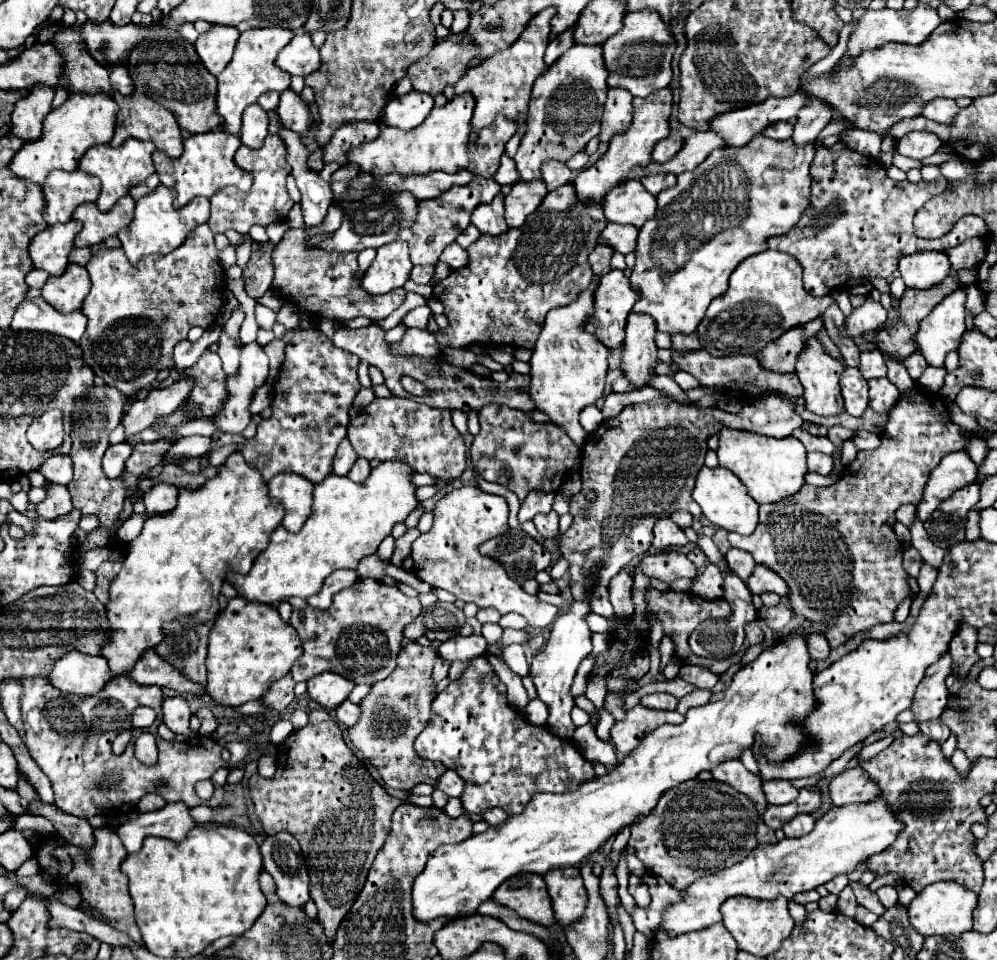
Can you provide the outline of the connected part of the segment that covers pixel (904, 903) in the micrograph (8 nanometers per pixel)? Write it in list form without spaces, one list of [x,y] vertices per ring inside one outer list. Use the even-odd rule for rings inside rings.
[[[906,884],[897,886],[896,889],[898,892],[898,905],[907,908],[911,901],[916,897],[916,892],[909,886],[906,886]]]

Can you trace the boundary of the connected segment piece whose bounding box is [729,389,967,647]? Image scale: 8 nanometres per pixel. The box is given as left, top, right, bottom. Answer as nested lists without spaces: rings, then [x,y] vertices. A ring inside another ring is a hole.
[[[921,389],[909,395],[901,395],[901,399],[889,411],[889,421],[883,429],[881,445],[873,451],[859,451],[857,459],[849,465],[849,475],[843,475],[831,487],[805,485],[799,493],[787,497],[785,501],[761,505],[755,533],[751,537],[729,533],[729,543],[731,547],[749,551],[759,565],[775,571],[789,587],[787,599],[793,613],[807,621],[825,623],[823,635],[831,647],[839,647],[861,629],[893,621],[897,605],[909,595],[907,573],[901,565],[905,549],[893,531],[893,525],[897,523],[895,511],[905,503],[917,505],[933,467],[939,465],[943,455],[965,449],[965,443],[967,439],[963,429],[949,419],[941,397]]]

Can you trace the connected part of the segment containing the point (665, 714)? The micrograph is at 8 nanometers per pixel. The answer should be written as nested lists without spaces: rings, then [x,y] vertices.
[[[635,705],[625,713],[625,719],[615,721],[611,727],[611,741],[621,755],[629,755],[641,739],[665,723],[681,723],[685,717],[677,711],[657,711]]]

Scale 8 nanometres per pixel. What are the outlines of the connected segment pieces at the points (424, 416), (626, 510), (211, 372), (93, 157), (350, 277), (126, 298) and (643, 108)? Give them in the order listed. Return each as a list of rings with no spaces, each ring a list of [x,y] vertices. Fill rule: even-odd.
[[[375,399],[349,423],[347,439],[359,457],[371,461],[407,461],[417,473],[459,479],[465,471],[465,443],[451,423],[451,409],[437,409],[413,399]]]
[[[767,395],[767,397],[757,397],[749,403],[743,405],[743,409],[733,415],[727,411],[721,411],[717,407],[707,407],[699,409],[695,405],[683,405],[677,401],[669,399],[657,399],[653,403],[643,403],[643,405],[631,405],[625,407],[617,417],[605,419],[595,433],[591,433],[581,447],[581,491],[573,497],[571,501],[571,515],[573,515],[573,525],[561,535],[559,549],[561,555],[569,561],[569,587],[575,599],[581,599],[585,593],[585,573],[591,571],[599,561],[601,561],[601,575],[595,587],[595,593],[591,597],[591,607],[593,613],[603,615],[603,617],[613,617],[613,605],[609,603],[609,593],[607,585],[609,579],[619,573],[625,565],[629,565],[635,557],[643,557],[653,543],[653,525],[661,517],[669,517],[667,511],[689,511],[695,519],[699,519],[701,509],[693,501],[691,491],[695,485],[695,477],[703,465],[699,465],[701,459],[705,459],[707,449],[707,439],[715,433],[719,433],[723,427],[729,429],[741,429],[741,431],[751,431],[751,433],[761,433],[761,435],[771,435],[771,437],[789,437],[793,429],[801,427],[801,417],[795,413],[795,403],[781,399],[779,395]],[[595,489],[597,491],[597,501],[589,503],[585,499],[587,491]]]
[[[205,351],[197,365],[191,365],[181,373],[177,373],[177,369],[171,369],[171,375],[159,387],[169,387],[181,379],[193,379],[193,391],[181,409],[189,409],[189,405],[201,405],[201,413],[205,413],[205,417],[211,417],[217,413],[217,409],[221,409],[221,401],[225,401],[225,377],[227,375],[221,369],[221,359],[217,353]]]
[[[127,139],[117,149],[111,145],[97,145],[97,147],[89,147],[85,151],[85,155],[79,161],[79,169],[83,169],[85,173],[91,173],[91,175],[97,175],[101,179],[101,193],[95,201],[101,211],[109,211],[119,197],[127,195],[131,185],[137,185],[155,173],[153,159],[151,159],[153,151],[155,151],[153,143],[143,143],[137,139]]]
[[[305,227],[289,229],[279,241],[275,253],[275,277],[273,289],[285,299],[293,301],[301,311],[307,311],[313,319],[337,319],[347,321],[353,317],[369,317],[373,321],[391,315],[405,299],[405,289],[395,289],[387,295],[369,295],[355,281],[357,273],[357,253],[325,253],[323,249],[307,247]]]
[[[207,223],[193,229],[185,239],[185,245],[165,257],[143,257],[137,265],[131,265],[121,249],[99,249],[91,255],[85,267],[93,285],[81,311],[89,319],[87,333],[91,335],[99,335],[105,327],[123,319],[143,319],[155,323],[165,337],[179,341],[193,325],[207,329],[215,323],[223,307],[221,299],[225,293],[225,277],[217,261],[213,233]]]
[[[661,89],[657,93],[651,93],[649,97],[635,97],[633,101],[635,115],[633,123],[625,133],[617,133],[617,137],[611,137],[607,153],[593,163],[589,169],[579,171],[575,179],[575,189],[579,199],[595,199],[601,201],[609,189],[623,183],[623,177],[627,177],[633,169],[633,165],[647,165],[651,161],[651,151],[659,139],[665,139],[669,135],[669,117],[673,107],[673,89]]]

